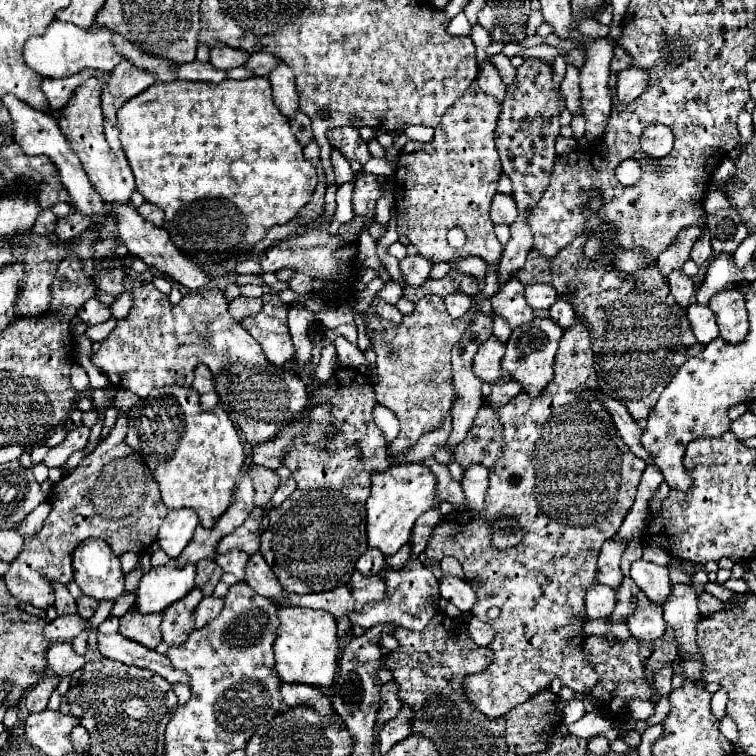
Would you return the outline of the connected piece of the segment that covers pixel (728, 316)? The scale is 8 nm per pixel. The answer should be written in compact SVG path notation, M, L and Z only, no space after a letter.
M730 288L728 292L720 292L720 296L712 296L708 306L716 312L720 336L730 344L742 342L748 334L748 314L740 290Z

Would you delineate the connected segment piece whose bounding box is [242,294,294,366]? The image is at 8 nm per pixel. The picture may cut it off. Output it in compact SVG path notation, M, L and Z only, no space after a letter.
M274 294L256 316L242 320L244 328L258 340L264 354L274 366L286 366L294 356L292 338L288 332L288 306Z

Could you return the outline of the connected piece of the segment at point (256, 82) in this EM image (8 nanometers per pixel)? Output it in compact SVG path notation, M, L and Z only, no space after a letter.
M248 78L248 80L224 80L220 84L210 84L210 82L186 82L186 80L174 80L174 82L158 82L152 88L144 90L140 96L134 96L124 104L118 114L116 114L118 126L120 126L120 142L122 148L128 156L128 162L132 166L134 178L136 178L136 190L144 196L146 202L156 204L166 212L164 228L170 234L170 240L184 252L192 262L196 262L200 268L210 268L214 264L222 264L228 258L240 254L244 256L250 252L252 244L262 240L266 232L274 224L288 224L302 206L308 204L314 186L316 186L316 170L312 168L310 162L304 160L302 146L296 140L296 136L290 132L290 124L286 116L274 106L272 100L272 88L268 84L268 78Z

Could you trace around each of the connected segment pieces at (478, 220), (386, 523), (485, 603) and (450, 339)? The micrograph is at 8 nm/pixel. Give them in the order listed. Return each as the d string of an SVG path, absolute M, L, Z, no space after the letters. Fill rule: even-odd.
M474 82L442 116L442 122L434 130L434 138L430 142L426 144L408 142L398 154L396 172L394 172L394 202L396 202L396 216L398 216L398 234L404 234L410 240L410 244L418 248L420 256L436 262L448 262L456 256L478 256L488 264L496 264L500 260L502 244L496 240L494 224L488 216L488 208L492 196L496 194L496 184L502 172L495 146L498 116L500 116L500 104L496 104L492 96L484 94L480 86ZM454 226L462 228L466 234L466 244L460 250L450 248L446 242L446 234Z
M420 462L392 464L386 472L376 472L372 476L372 492L366 504L368 546L382 550L384 556L396 554L408 542L408 536L418 516L434 508L434 488L436 488L436 476Z
M576 318L576 324L566 330L560 340L552 384L548 384L538 398L530 398L520 392L512 402L498 410L498 418L504 428L504 444L502 458L490 468L484 516L478 516L478 512L472 510L450 512L434 528L426 548L428 560L440 562L444 556L452 556L462 564L466 580L470 580L472 588L480 590L480 602L476 602L472 615L483 622L490 622L496 632L488 646L494 656L492 664L478 674L470 674L464 682L466 698L488 718L504 716L504 712L522 704L538 690L548 688L556 676L562 678L564 686L584 694L598 682L598 674L586 662L586 654L582 652L586 638L582 626L588 620L584 612L584 596L586 590L596 584L596 560L604 540L610 540L620 530L624 516L632 508L646 462L628 452L628 446L620 440L610 414L596 398L598 380L592 364L588 330L584 322ZM500 516L516 518L524 534L522 542L516 548L506 548L506 552L496 552L490 542L490 524ZM492 607L500 608L500 616L494 620L487 614Z
M424 296L400 324L392 324L380 316L366 320L366 326L372 330L372 348L378 356L376 374L380 380L374 386L376 400L390 408L400 422L400 434L390 444L392 454L404 454L422 434L438 428L440 420L448 416L454 400L450 350L464 336L472 312L478 312L476 302L466 316L456 320L446 312L440 296Z

